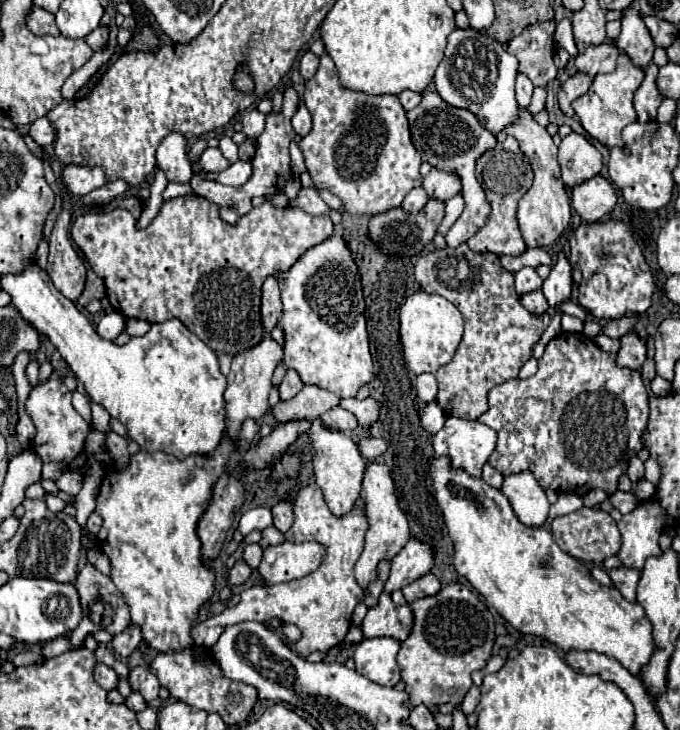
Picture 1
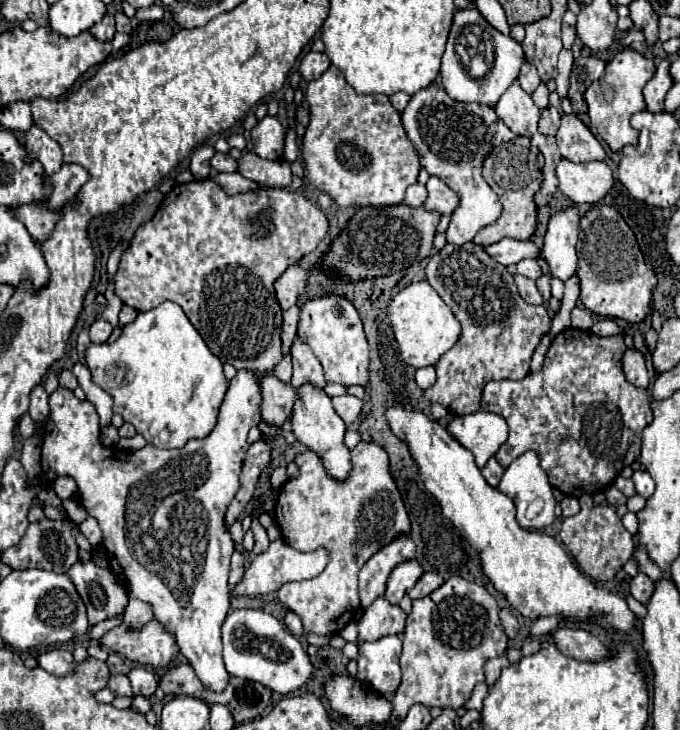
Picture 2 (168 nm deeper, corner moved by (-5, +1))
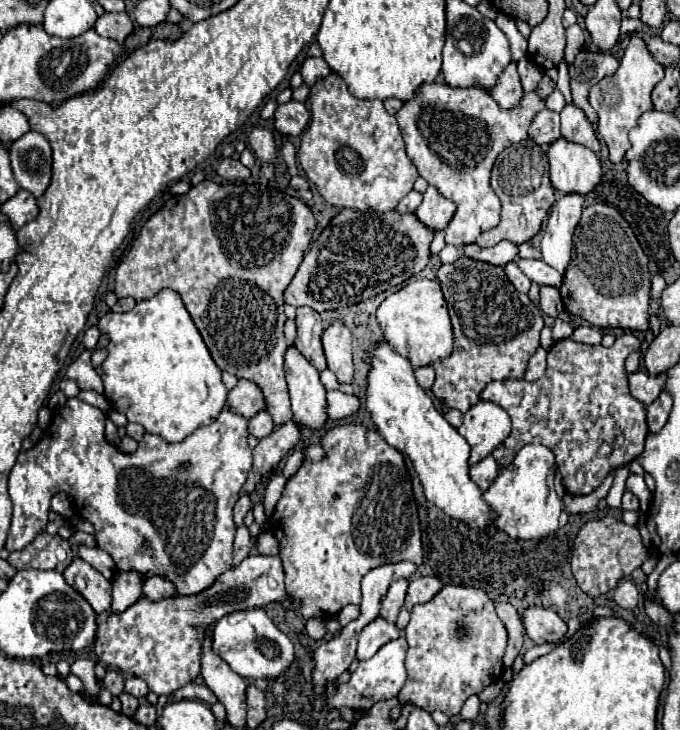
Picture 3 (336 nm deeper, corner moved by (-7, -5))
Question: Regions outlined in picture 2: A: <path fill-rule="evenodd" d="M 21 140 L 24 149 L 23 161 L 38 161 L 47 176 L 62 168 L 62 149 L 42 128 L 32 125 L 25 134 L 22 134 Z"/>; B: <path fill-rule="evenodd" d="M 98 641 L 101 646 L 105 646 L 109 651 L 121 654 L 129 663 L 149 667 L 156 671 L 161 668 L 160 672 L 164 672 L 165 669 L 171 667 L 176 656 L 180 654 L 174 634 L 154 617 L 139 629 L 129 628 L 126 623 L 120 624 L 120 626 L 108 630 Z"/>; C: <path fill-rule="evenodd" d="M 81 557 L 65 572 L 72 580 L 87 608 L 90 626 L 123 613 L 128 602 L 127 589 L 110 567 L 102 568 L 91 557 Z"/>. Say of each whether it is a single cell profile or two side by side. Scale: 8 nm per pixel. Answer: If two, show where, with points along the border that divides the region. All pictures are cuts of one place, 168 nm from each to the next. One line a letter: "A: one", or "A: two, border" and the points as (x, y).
A: one
B: one
C: one

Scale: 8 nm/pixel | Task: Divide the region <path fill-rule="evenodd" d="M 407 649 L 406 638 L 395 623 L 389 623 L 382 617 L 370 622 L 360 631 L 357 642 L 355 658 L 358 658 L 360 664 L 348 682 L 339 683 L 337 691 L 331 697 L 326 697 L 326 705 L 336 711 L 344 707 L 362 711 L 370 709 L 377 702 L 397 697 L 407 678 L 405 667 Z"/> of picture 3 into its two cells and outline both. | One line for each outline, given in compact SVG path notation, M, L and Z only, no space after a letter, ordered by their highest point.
M378 617L360 631L355 658L368 660L390 640L402 635L402 631L395 623L389 623L385 618Z
M403 635L384 644L378 652L374 653L372 658L359 662L360 664L358 664L356 671L351 674L348 682L339 683L337 691L331 697L326 697L326 705L336 711L344 707L362 711L370 709L377 702L392 700L392 698L397 697L407 678L405 667L407 649L408 644Z

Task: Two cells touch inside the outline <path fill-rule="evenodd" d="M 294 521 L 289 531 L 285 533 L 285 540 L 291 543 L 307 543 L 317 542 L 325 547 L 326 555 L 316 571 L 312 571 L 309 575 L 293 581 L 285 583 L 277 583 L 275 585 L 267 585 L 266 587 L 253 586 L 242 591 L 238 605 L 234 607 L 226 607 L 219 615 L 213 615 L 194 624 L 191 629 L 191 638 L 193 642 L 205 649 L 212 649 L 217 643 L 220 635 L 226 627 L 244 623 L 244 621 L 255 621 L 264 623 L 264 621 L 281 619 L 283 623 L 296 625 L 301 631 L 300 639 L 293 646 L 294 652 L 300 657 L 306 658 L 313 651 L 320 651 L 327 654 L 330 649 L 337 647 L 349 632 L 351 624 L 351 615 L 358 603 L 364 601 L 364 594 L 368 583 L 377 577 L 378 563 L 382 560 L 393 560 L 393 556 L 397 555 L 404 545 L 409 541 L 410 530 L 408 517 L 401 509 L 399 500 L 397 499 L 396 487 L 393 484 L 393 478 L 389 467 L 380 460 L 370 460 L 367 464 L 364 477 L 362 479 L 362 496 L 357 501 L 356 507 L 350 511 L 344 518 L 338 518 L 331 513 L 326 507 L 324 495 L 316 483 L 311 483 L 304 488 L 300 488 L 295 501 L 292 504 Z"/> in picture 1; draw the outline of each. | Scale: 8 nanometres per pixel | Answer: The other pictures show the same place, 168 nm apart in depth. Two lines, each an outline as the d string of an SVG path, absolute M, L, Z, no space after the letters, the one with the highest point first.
M370 460L370 463L367 464L362 479L361 497L364 501L368 529L363 551L354 567L354 574L360 587L366 590L368 583L377 577L378 563L382 560L393 560L393 556L397 555L409 541L410 530L408 517L401 509L391 472L385 463L380 460Z
M311 483L304 488L300 488L292 507L295 517L292 523L293 525L291 525L289 531L284 535L285 540L291 543L317 542L321 544L326 550L326 555L321 565L317 567L316 571L312 571L312 573L300 579L293 579L293 581L277 583L271 586L267 585L266 587L253 586L245 589L240 595L241 601L239 601L238 605L226 607L227 609L219 613L219 615L213 615L213 617L209 617L205 619L205 621L201 620L194 624L190 634L196 645L204 650L212 649L226 627L237 625L237 623L244 623L244 621L264 623L264 621L268 620L281 619L283 623L296 625L296 627L300 629L301 637L295 642L293 650L297 652L300 657L306 658L310 653L313 653L313 651L320 651L321 653L327 654L330 649L337 647L349 632L352 626L351 615L353 615L357 604L364 601L365 594L365 590L357 583L354 574L354 567L363 551L364 539L368 529L363 498L359 498L353 511L350 511L344 518L338 518L326 507L324 495L318 485Z

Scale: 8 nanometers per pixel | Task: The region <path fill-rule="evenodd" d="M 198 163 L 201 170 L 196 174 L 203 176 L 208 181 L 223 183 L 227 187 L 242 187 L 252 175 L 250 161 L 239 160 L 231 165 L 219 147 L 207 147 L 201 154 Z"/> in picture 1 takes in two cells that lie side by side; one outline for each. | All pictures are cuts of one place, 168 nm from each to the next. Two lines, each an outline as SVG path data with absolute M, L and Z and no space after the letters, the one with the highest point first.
M207 147L201 154L198 163L199 167L208 173L221 173L231 165L219 147Z
M239 160L233 163L233 165L230 165L225 171L221 171L221 173L208 173L208 171L201 169L197 171L196 174L203 176L208 181L217 181L217 183L223 183L223 185L227 185L227 187L239 188L242 187L252 175L252 166L250 161Z

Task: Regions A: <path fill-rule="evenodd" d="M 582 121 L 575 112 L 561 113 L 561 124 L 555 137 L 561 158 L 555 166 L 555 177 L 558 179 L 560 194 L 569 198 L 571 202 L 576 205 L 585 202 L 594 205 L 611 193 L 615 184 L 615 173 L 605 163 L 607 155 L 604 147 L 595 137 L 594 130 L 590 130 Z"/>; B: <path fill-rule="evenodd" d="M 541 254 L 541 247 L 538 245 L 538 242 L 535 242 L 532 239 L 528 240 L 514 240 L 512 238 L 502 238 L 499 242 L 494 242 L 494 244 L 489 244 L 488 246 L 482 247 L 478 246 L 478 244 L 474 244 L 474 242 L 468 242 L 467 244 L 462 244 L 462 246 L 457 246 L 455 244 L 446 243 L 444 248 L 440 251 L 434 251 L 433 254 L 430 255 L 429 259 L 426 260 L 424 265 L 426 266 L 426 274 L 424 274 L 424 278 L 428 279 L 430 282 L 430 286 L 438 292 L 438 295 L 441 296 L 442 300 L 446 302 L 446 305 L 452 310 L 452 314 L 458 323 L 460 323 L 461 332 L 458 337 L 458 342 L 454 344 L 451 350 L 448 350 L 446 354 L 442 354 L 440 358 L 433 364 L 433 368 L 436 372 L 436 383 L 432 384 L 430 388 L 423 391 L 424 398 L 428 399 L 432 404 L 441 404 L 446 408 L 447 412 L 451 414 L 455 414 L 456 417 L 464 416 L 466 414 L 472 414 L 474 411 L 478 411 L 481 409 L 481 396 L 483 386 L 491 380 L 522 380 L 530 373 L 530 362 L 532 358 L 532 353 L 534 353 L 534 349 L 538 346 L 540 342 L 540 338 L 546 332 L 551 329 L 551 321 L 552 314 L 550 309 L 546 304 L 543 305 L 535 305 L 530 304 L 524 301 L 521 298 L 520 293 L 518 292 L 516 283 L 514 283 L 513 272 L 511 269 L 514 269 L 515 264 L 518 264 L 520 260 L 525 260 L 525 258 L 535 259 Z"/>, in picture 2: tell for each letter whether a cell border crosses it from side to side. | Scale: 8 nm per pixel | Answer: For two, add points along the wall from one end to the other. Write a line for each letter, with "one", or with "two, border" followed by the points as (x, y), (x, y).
A: two, border (561, 157), (563, 156), (576, 162), (596, 159), (604, 161)
B: two, border (484, 247), (483, 249), (492, 258), (511, 268)

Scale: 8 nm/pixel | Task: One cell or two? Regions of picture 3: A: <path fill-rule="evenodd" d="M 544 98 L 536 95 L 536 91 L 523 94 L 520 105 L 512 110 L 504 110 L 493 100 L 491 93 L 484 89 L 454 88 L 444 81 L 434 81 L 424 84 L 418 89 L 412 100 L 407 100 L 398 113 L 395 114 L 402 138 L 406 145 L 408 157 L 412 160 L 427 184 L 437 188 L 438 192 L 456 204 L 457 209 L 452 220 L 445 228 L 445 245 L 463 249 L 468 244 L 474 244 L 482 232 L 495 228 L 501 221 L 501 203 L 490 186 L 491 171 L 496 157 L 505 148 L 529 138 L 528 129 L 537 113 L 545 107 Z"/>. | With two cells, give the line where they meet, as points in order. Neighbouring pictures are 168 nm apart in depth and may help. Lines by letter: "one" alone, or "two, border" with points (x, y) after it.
A: one

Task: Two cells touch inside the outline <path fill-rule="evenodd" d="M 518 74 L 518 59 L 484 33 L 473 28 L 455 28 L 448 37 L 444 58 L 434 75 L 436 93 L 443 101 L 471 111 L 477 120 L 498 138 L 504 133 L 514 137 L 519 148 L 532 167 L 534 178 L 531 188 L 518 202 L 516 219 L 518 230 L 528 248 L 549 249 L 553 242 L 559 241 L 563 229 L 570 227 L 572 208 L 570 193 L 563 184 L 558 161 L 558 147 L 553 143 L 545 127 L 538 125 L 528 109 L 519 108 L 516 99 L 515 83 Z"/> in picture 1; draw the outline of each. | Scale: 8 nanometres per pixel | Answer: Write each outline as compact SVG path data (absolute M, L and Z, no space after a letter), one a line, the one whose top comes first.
M455 28L448 37L444 58L434 75L436 93L443 101L471 111L477 120L498 138L509 126L519 121L519 104L516 99L515 83L518 74L518 59L484 33L473 28Z
M519 108L518 123L509 126L503 133L514 137L519 143L519 148L532 167L534 178L531 188L521 197L518 202L516 219L518 230L528 248L549 249L553 242L559 241L559 235L563 229L570 227L572 208L570 193L563 184L561 168L558 161L558 147L553 143L545 127L538 125L533 119L533 114L528 109Z

